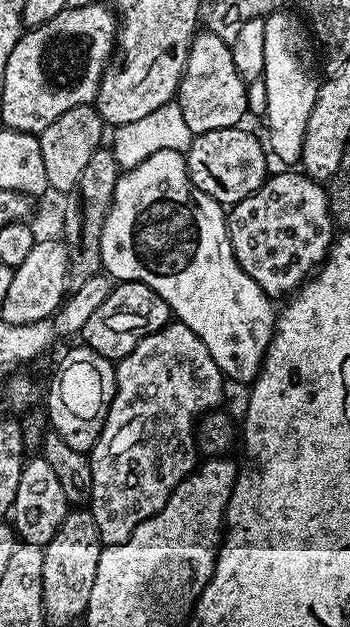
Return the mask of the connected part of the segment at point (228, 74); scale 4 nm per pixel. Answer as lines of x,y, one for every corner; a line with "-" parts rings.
209,30
199,31
190,43
176,93
176,102
180,106
180,114
184,114
188,130
199,136
212,130
239,127
243,123
242,115
246,116
248,112
246,86
247,81
236,70
236,62
232,62
230,45

